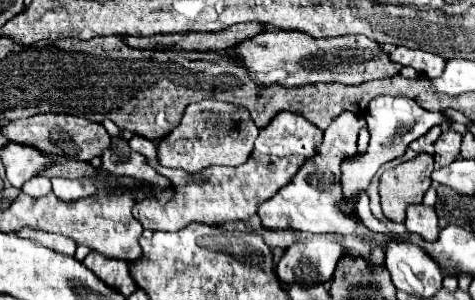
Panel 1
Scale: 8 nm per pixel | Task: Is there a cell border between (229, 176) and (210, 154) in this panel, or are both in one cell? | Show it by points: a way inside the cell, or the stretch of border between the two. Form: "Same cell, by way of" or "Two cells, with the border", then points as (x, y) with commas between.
Two cells, with the border (174, 169), (180, 169), (187, 173), (200, 173), (203, 169), (212, 166), (236, 167), (247, 162), (247, 159), (249, 159), (253, 152), (254, 144)

